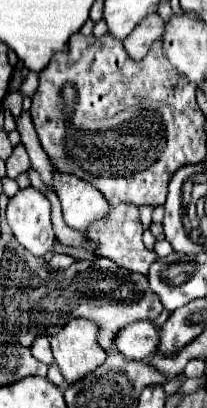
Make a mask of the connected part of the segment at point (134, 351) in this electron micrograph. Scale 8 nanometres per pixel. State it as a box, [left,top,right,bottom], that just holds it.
[116,321,160,361]

